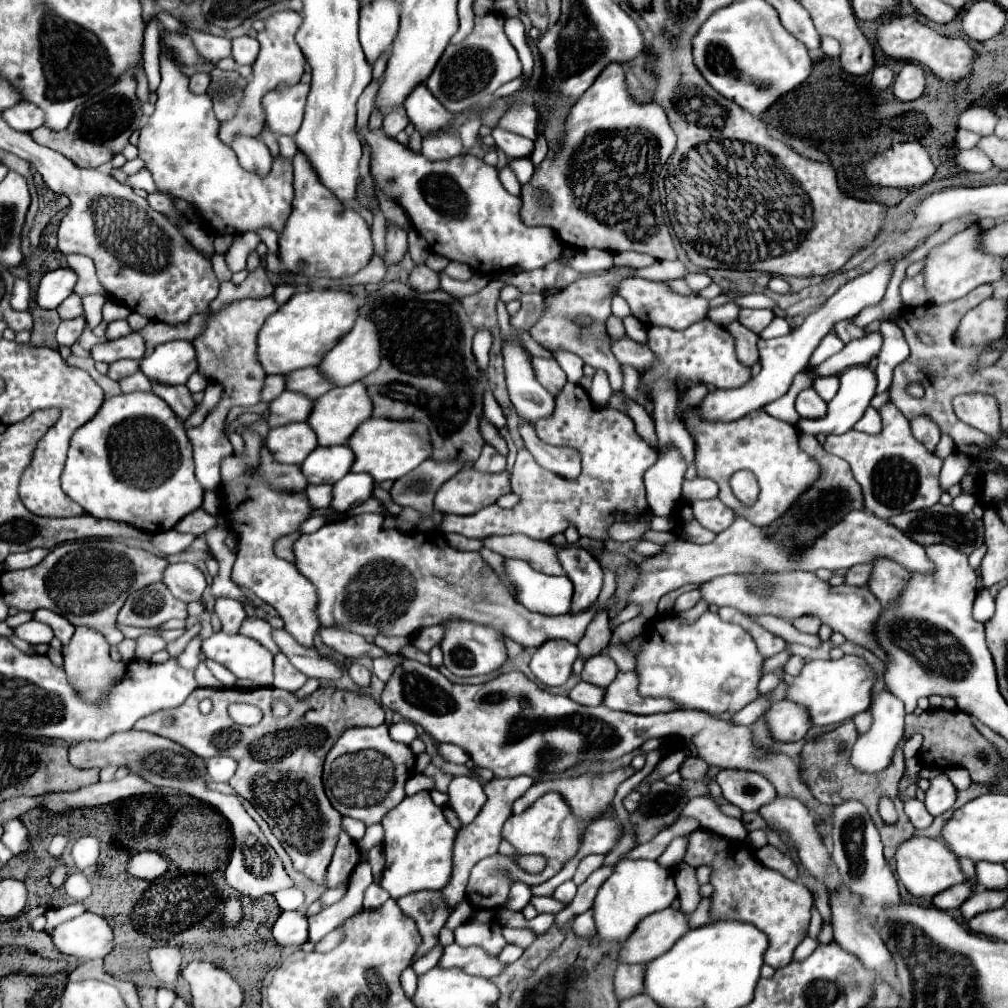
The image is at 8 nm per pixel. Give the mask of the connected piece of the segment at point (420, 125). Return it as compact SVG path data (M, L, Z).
M419 83L405 99L405 109L409 121L425 135L429 131L439 131L445 125L453 125L453 115L433 99L425 83Z

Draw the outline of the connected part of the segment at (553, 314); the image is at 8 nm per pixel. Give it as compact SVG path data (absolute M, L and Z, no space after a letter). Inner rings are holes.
M619 269L619 271L605 271L601 275L589 275L583 277L575 283L571 283L569 287L565 287L563 291L545 297L545 309L541 319L535 323L535 327L529 331L531 337L547 347L549 351L571 351L575 355L579 355L587 365L595 367L595 369L605 369L609 373L609 383L613 387L615 393L621 393L621 385L623 385L623 375L619 369L619 363L615 361L613 353L611 353L611 339L609 333L605 329L605 323L611 315L611 297L615 295L613 291L613 283L619 283L621 279L629 277L629 269ZM577 317L591 317L591 325L579 325L575 319Z

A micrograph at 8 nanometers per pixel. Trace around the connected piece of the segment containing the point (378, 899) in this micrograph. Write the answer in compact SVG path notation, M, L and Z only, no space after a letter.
M371 883L369 887L367 887L367 891L365 891L365 899L363 899L363 905L367 907L367 909L373 909L373 907L379 907L381 903L385 903L389 899L389 893L381 887L381 885L377 885L377 883Z

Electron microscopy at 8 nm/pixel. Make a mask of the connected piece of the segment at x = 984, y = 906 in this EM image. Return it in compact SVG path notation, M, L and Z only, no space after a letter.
M977 891L977 893L973 893L973 895L959 907L959 911L961 911L963 919L969 921L969 919L973 919L973 917L979 915L979 913L985 913L985 911L1003 907L1001 897L1003 897L1003 895L997 893L997 891Z

